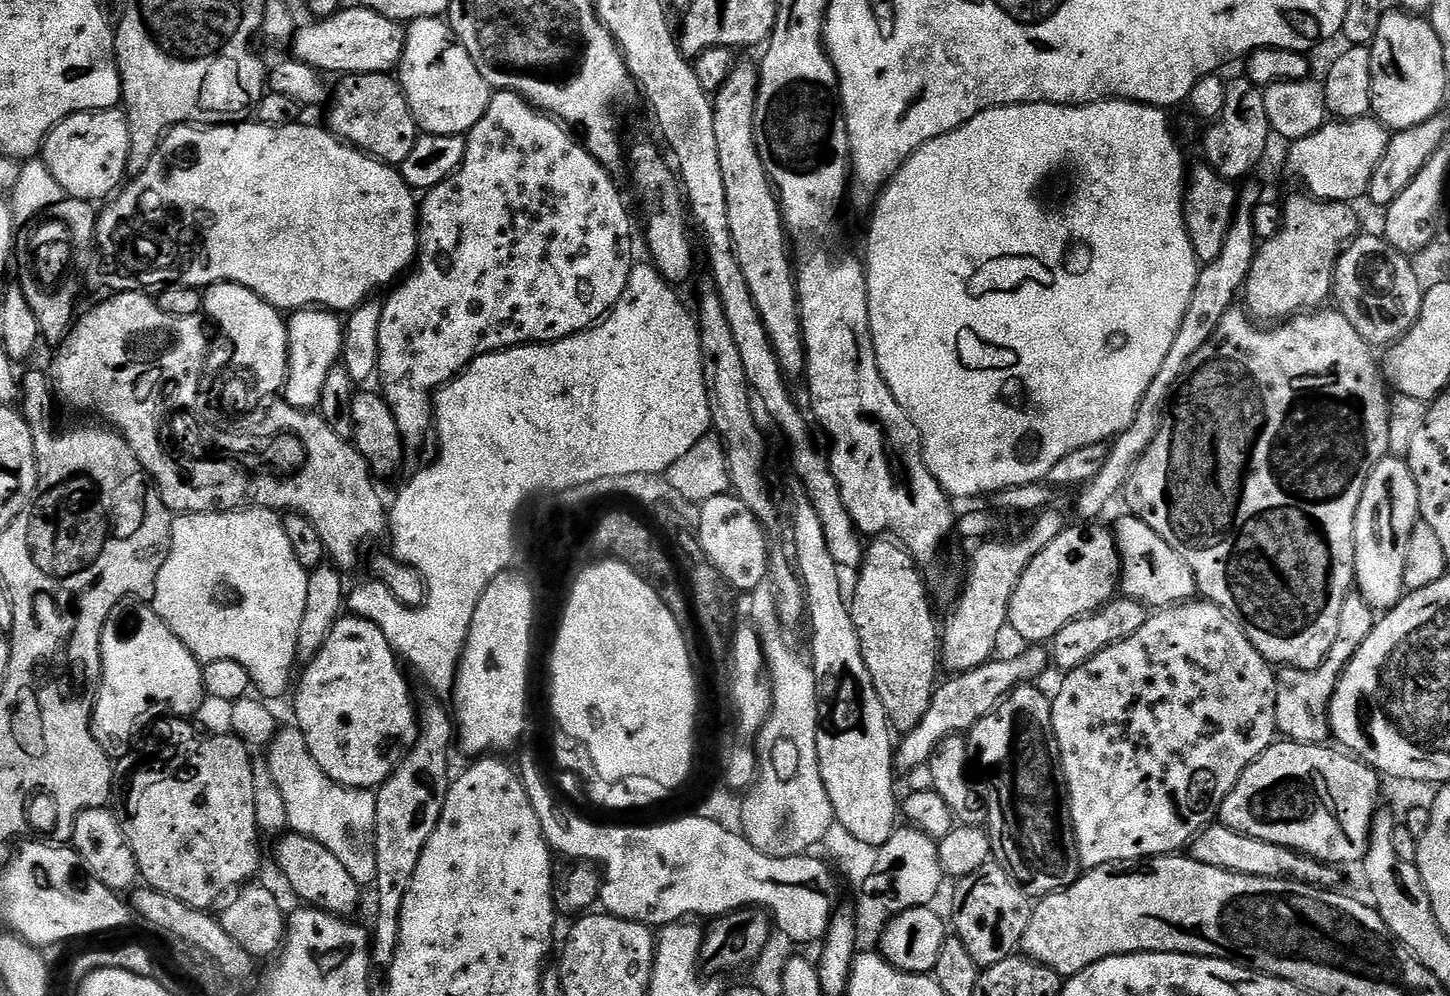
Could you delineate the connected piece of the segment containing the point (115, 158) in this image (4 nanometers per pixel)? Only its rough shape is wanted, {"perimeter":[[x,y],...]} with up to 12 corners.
{"perimeter":[[75,112],[44,140],[65,197],[107,201],[125,183],[128,118]]}

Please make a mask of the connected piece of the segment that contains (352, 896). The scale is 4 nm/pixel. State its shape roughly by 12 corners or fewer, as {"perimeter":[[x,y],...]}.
{"perimeter":[[294,831],[274,863],[300,902],[352,916],[362,888],[330,850]]}

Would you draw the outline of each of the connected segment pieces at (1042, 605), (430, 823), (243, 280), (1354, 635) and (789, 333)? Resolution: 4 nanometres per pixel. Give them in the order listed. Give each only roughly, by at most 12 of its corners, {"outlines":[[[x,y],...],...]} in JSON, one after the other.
{"outlines":[[[1065,527],[1031,560],[1008,624],[1032,646],[1117,599],[1113,533]],[[418,712],[400,767],[375,789],[376,925],[386,970],[402,902],[448,797],[454,722]],[[297,122],[173,127],[96,232],[180,288],[355,311],[415,265],[393,165]],[[1342,602],[1338,638],[1312,672],[1276,672],[1276,731],[1295,744],[1329,739],[1336,683],[1377,613]],[[755,63],[711,97],[726,218],[781,372],[806,372],[780,201],[754,146]]]}

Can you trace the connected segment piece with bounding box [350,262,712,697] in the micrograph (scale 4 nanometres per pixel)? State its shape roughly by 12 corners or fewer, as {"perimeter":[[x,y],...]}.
{"perimeter":[[651,263],[553,344],[468,363],[390,504],[419,608],[351,615],[451,697],[525,493],[651,472],[712,428]]}

